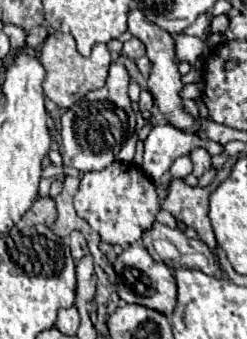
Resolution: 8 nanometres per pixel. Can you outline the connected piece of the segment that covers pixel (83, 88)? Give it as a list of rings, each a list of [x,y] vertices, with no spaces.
[[[52,32],[44,40],[40,60],[46,68],[46,78],[42,82],[44,96],[50,98],[60,108],[70,108],[74,102],[84,98],[90,90],[102,88],[108,78],[108,68],[110,68],[110,52],[108,52],[106,44],[96,44],[92,48],[92,54],[88,58],[84,58],[78,54],[74,38],[70,34],[62,34],[62,32]]]

